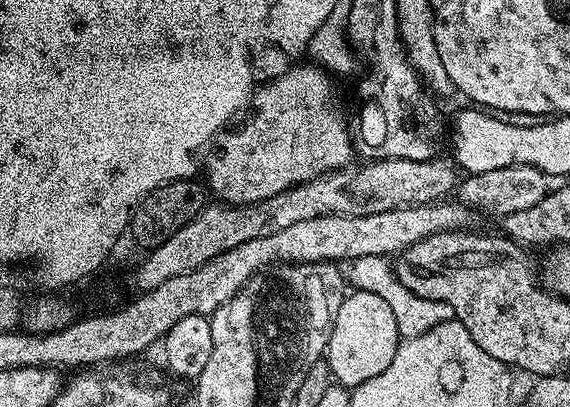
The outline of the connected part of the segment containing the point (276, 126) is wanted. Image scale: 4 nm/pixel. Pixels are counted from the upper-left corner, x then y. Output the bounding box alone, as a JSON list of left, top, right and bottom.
[205,65,352,205]

